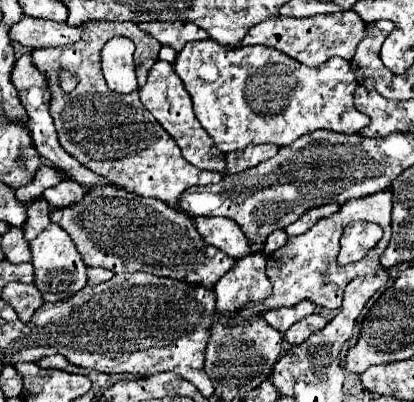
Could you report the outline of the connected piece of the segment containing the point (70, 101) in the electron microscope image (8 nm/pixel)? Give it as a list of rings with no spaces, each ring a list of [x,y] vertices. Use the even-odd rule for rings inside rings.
[[[108,20],[86,22],[86,30],[76,44],[60,48],[40,48],[32,52],[36,68],[48,76],[48,86],[52,90],[50,114],[58,130],[60,146],[70,156],[74,156],[82,166],[104,176],[112,184],[118,184],[120,188],[126,188],[140,196],[164,200],[168,206],[182,212],[180,208],[182,192],[186,192],[192,186],[214,184],[222,180],[222,176],[218,172],[198,170],[190,166],[190,162],[182,158],[176,140],[166,130],[162,130],[158,120],[154,120],[154,116],[140,102],[138,92],[118,94],[106,88],[100,68],[100,50],[114,36],[126,36],[136,44],[134,52],[136,76],[138,76],[138,86],[144,86],[150,68],[158,60],[162,44],[158,44],[158,40],[152,38],[150,34],[142,32],[134,22],[108,22]],[[64,70],[78,78],[78,86],[70,94],[58,88],[58,72]]]

